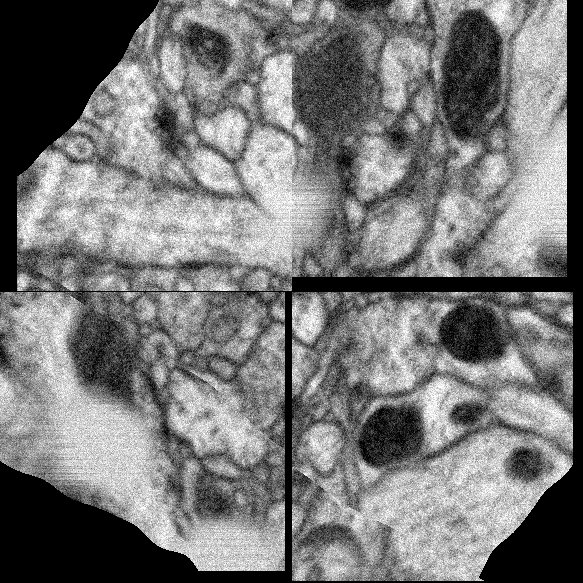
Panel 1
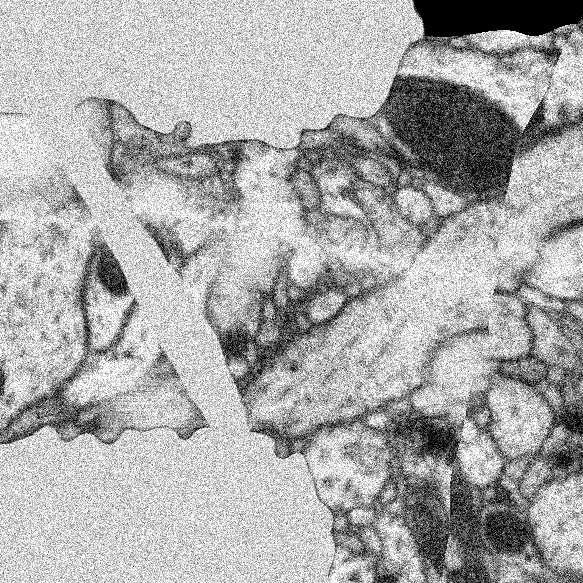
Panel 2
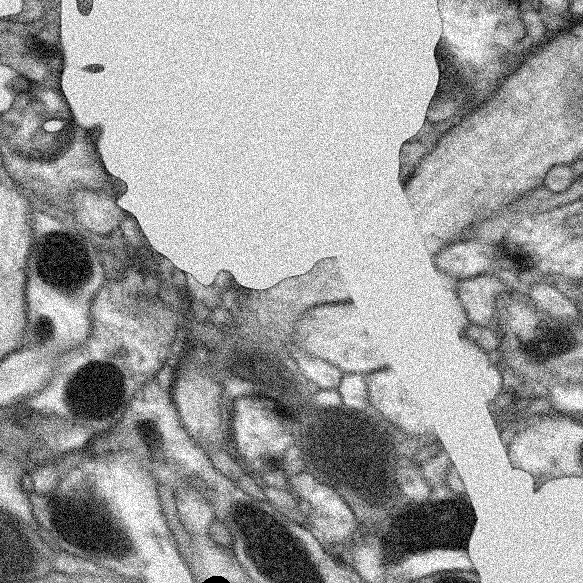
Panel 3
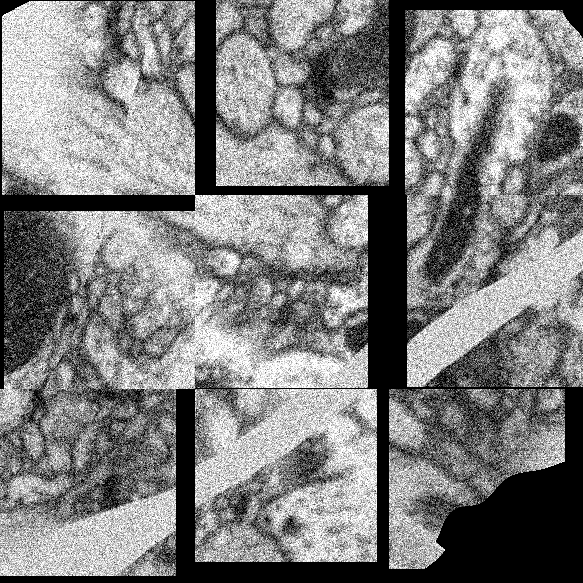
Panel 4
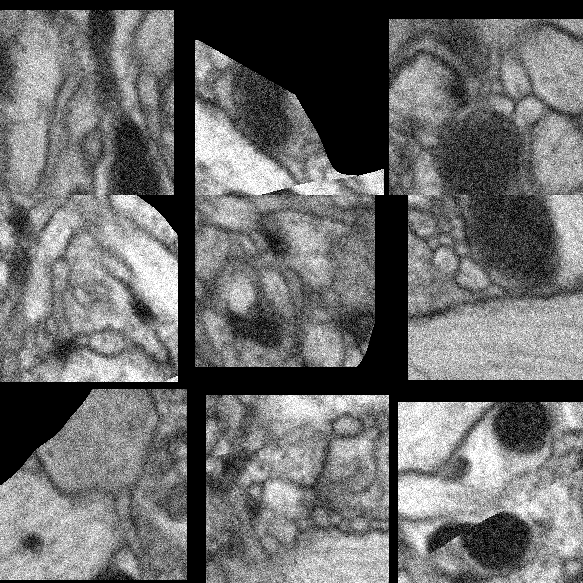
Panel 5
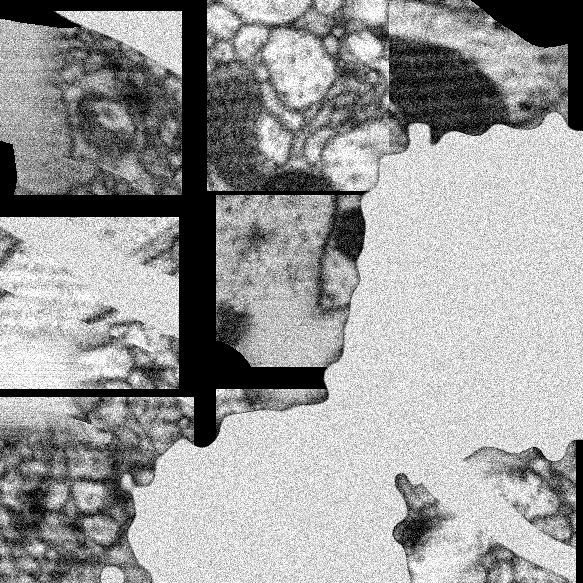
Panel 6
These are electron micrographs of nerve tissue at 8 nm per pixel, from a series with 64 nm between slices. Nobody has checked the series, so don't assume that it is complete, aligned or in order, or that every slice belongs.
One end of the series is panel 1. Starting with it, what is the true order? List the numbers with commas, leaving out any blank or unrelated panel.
1, 3, 5, 6, 4, 2

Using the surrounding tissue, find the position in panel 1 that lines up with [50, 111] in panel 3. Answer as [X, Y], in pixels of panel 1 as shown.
[310, 565]

